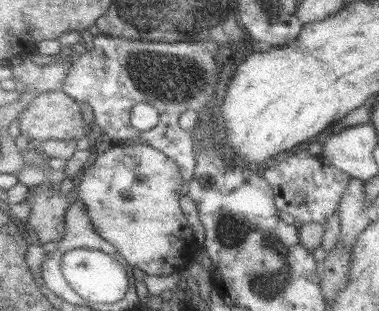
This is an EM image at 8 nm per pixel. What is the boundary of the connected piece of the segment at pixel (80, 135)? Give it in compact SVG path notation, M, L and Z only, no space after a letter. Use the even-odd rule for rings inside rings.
M63 90L50 91L38 95L28 107L22 110L22 114L18 117L20 131L32 142L37 144L44 143L49 140L82 140L84 137L94 139L97 135L89 134L98 132L95 125L88 125L84 121L84 114L81 109L81 103L73 99L70 94Z

